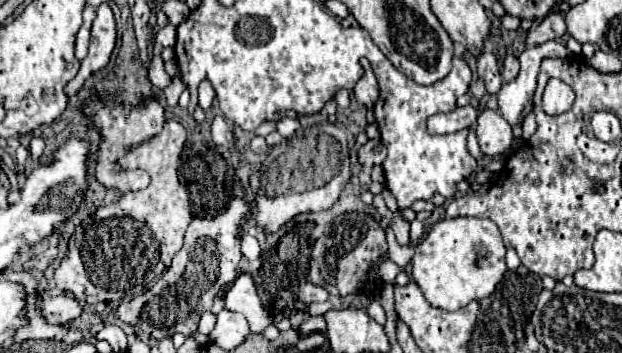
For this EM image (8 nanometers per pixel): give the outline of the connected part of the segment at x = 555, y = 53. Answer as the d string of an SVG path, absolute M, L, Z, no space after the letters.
M549 40L535 48L525 48L519 56L521 72L515 80L507 82L499 90L499 114L511 124L517 126L523 122L525 114L533 108L533 94L537 86L539 64L543 58L567 58L571 52L563 42Z

